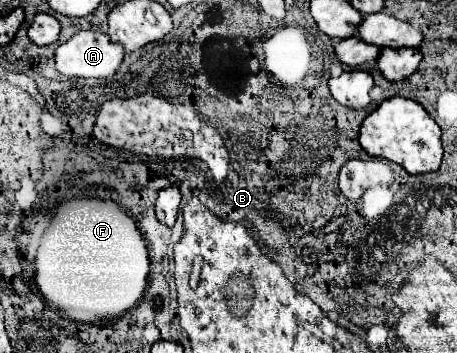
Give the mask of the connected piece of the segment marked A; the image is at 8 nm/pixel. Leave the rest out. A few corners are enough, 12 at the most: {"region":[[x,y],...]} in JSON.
{"region":[[79,31],[55,51],[67,77],[113,77],[123,45]]}

